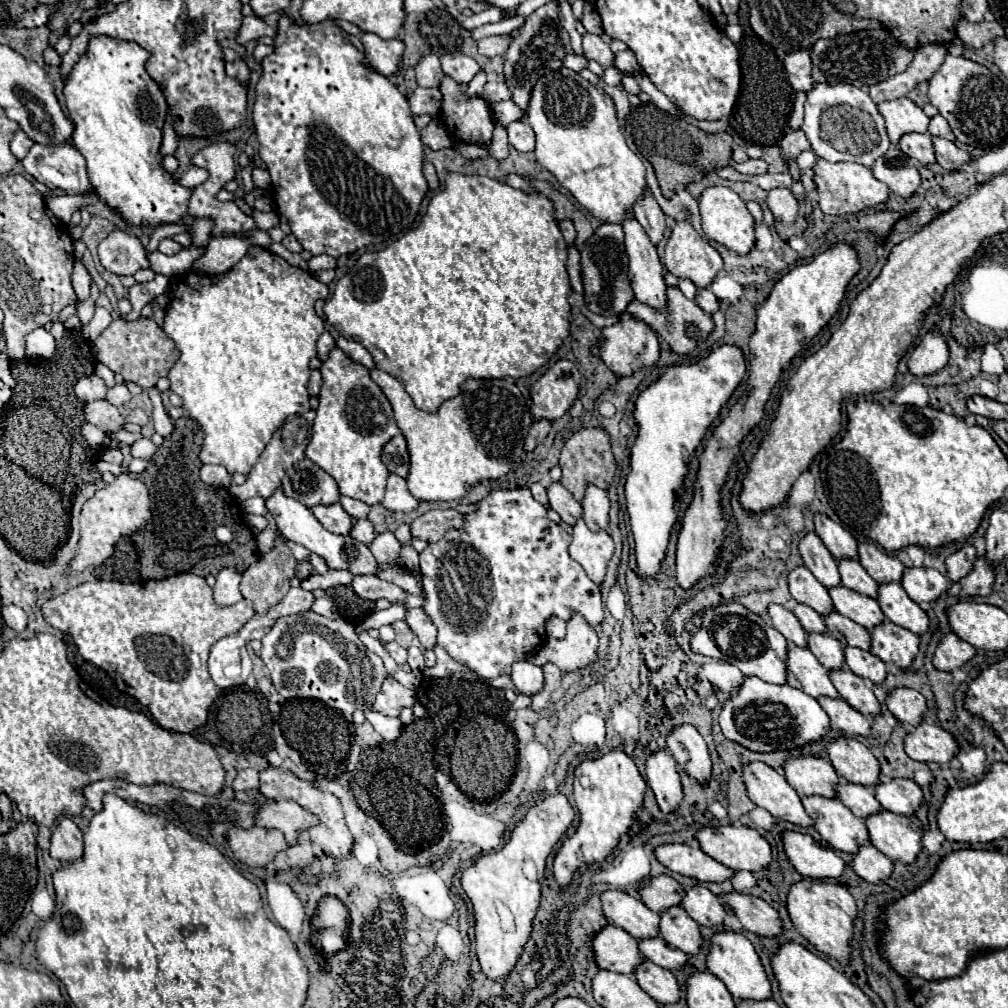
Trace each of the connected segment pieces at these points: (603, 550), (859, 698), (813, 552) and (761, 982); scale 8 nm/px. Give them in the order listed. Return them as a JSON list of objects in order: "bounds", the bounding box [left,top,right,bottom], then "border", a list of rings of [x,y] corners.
[{"bounds":[570,518,614,584],"border":[[[580,518],[572,532],[570,556],[586,570],[594,584],[602,584],[608,562],[614,554],[614,544],[608,532],[592,532]]]},{"bounds":[830,668,880,716],"border":[[[848,668],[830,670],[830,680],[836,686],[836,690],[840,692],[840,696],[852,708],[856,708],[858,712],[862,712],[864,716],[878,716],[880,714],[880,702],[876,700],[874,692],[854,672],[850,672]]]},{"bounds":[800,532,840,588],"border":[[[814,532],[806,534],[806,538],[800,540],[800,554],[802,554],[804,566],[816,576],[816,580],[822,586],[826,588],[840,586],[838,562]]]},{"bounds":[708,932,772,1000],"border":[[[736,932],[714,934],[710,954],[708,954],[708,970],[718,980],[724,982],[724,986],[736,1000],[768,1000],[768,998],[772,998],[770,980],[764,972],[760,956],[754,950],[752,942],[744,934],[736,934]]]}]

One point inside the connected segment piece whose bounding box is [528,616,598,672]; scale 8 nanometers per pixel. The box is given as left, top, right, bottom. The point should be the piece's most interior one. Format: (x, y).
(578, 649)

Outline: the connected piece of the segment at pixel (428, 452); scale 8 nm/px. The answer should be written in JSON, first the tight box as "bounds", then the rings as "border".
{"bounds":[370,368,532,502],"border":[[[378,368],[370,372],[372,380],[382,388],[386,398],[390,400],[394,408],[394,418],[398,422],[398,428],[402,430],[406,442],[408,442],[408,452],[410,452],[410,474],[406,478],[408,490],[416,500],[426,500],[426,502],[454,502],[464,498],[470,488],[482,480],[498,480],[506,476],[508,472],[516,470],[522,466],[526,452],[524,452],[524,442],[528,438],[528,430],[532,426],[532,416],[526,406],[526,400],[514,380],[474,380],[470,378],[464,386],[462,392],[456,398],[446,400],[438,412],[430,414],[424,410],[418,410],[412,402],[412,398],[406,394],[402,382]]]}

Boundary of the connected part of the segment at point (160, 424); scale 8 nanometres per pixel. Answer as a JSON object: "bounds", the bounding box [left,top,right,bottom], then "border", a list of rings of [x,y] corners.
{"bounds":[150,386,174,436],"border":[[[156,386],[150,388],[150,398],[152,398],[152,404],[154,404],[154,414],[152,414],[154,430],[160,436],[170,436],[172,430],[174,430],[174,422],[170,420],[170,416],[166,414],[166,410],[162,406],[162,398],[160,398],[160,392],[156,390]]]}

